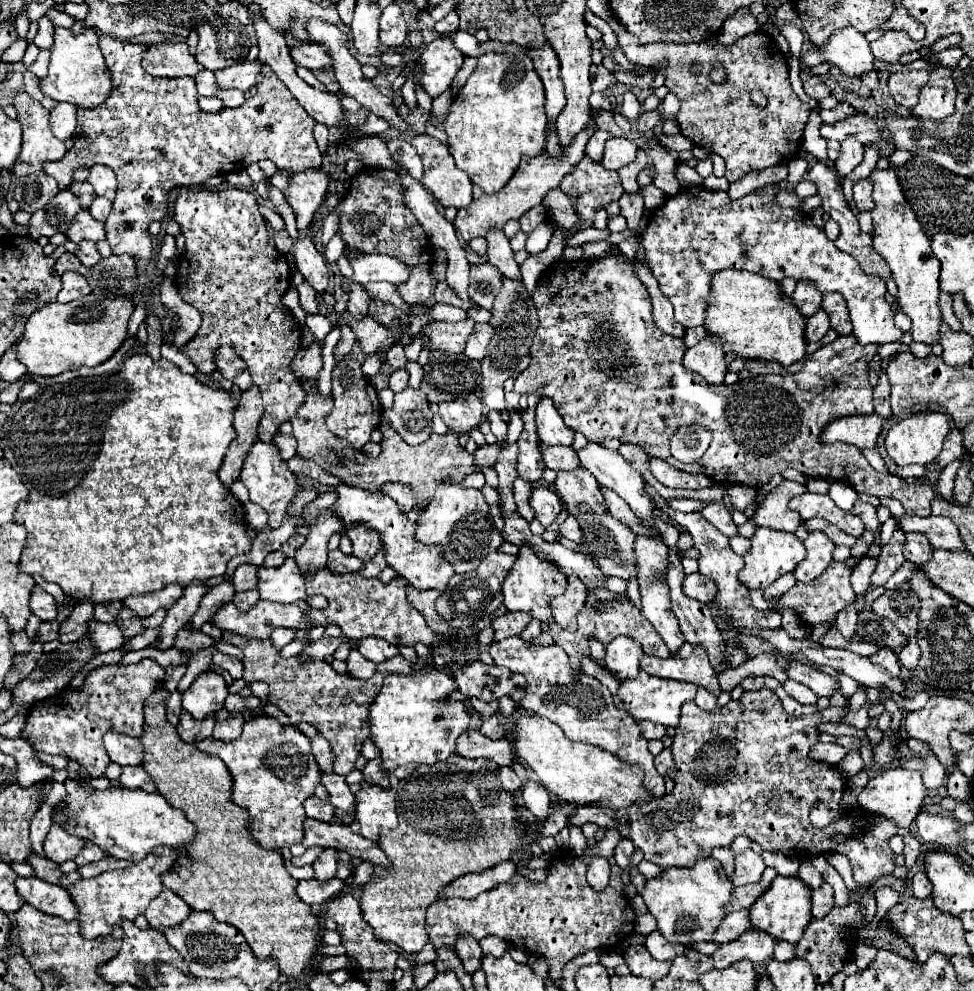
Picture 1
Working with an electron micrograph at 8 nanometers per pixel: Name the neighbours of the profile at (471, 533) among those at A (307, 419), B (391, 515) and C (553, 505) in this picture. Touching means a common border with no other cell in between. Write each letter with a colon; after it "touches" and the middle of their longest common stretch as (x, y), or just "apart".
A: touches (437, 487)
B: touches (433, 544)
C: apart

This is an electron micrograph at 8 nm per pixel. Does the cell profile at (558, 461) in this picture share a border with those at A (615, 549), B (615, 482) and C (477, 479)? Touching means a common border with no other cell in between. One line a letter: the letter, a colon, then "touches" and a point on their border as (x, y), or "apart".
A: touches (570, 470)
B: touches (579, 459)
C: apart

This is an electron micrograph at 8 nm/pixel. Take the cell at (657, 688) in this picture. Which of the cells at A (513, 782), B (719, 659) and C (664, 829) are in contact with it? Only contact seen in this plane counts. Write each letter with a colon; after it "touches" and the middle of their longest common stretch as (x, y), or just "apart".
A: apart
B: apart
C: touches (680, 710)

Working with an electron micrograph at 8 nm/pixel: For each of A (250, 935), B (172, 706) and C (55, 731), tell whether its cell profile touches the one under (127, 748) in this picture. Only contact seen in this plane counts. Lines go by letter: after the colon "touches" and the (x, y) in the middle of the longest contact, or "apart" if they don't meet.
A: touches (142, 750)
B: apart
C: touches (116, 731)

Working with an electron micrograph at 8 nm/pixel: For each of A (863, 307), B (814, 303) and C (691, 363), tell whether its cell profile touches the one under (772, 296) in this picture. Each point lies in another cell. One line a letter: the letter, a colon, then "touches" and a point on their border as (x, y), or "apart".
A: touches (732, 269)
B: touches (796, 310)
C: touches (718, 342)

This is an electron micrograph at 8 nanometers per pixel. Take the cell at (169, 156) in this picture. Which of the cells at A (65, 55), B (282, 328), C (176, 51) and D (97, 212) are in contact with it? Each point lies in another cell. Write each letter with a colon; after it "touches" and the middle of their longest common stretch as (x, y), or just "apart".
A: touches (109, 74)
B: touches (191, 187)
C: touches (160, 75)
D: touches (110, 211)

